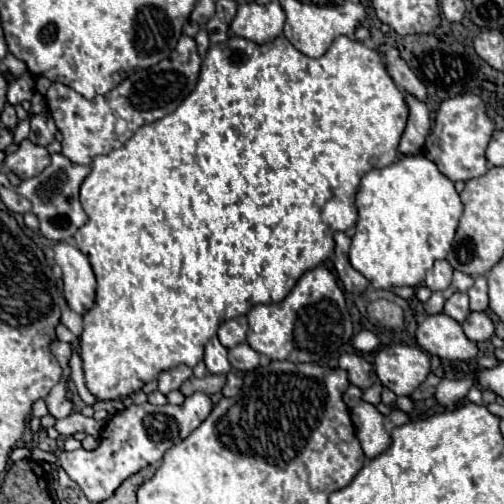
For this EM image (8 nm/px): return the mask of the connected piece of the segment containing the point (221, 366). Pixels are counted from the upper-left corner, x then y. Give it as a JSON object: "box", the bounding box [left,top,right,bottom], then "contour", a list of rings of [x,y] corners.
{"box":[205,337,231,375],"contour":[[[213,337],[205,345],[205,365],[207,365],[207,371],[215,373],[215,375],[227,375],[231,371],[231,363],[227,359],[227,349],[219,343],[217,337]]]}

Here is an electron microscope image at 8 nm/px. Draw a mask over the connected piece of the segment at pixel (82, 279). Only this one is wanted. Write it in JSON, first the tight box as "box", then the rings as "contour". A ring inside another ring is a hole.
{"box":[53,241,95,315],"contour":[[[65,241],[53,247],[53,257],[63,271],[63,295],[67,305],[83,315],[95,299],[95,275],[89,259],[75,245]]]}

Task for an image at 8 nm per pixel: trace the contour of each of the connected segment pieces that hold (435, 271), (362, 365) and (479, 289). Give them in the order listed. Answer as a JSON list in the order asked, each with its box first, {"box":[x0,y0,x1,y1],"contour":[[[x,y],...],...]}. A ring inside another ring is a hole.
[{"box":[425,261,453,291],"contour":[[[437,261],[433,269],[427,271],[425,283],[431,291],[441,291],[451,285],[451,275],[453,275],[453,267],[447,261]]]},{"box":[339,353,375,389],"contour":[[[345,353],[345,355],[339,357],[339,365],[343,369],[347,369],[351,385],[367,389],[367,387],[371,387],[375,383],[375,373],[373,373],[371,363],[367,363],[361,355],[357,355],[357,353]]]},{"box":[467,277,489,311],"contour":[[[477,277],[473,287],[467,291],[471,299],[471,311],[485,311],[489,307],[489,295],[487,295],[487,277]]]}]

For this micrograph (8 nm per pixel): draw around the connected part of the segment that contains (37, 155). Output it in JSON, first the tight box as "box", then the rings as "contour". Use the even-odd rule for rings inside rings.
{"box":[3,139,51,179],"contour":[[[27,139],[21,141],[19,149],[5,157],[3,165],[13,171],[19,179],[29,179],[39,175],[47,165],[51,163],[51,157],[47,157],[47,149],[29,143]]]}

